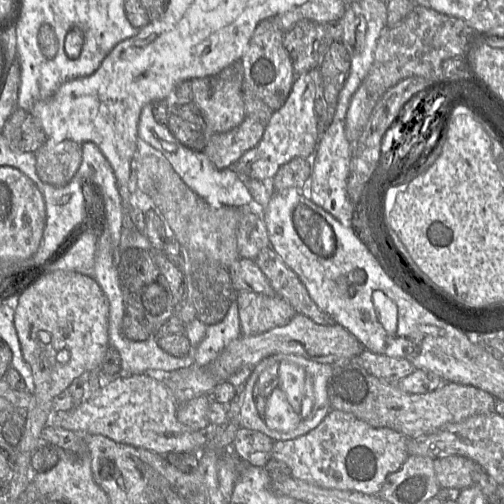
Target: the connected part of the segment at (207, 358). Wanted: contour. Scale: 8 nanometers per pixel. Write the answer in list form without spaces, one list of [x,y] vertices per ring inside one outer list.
[[[234,300],[220,322],[207,326],[205,336],[195,349],[195,364],[199,367],[210,365],[240,335],[238,304]]]

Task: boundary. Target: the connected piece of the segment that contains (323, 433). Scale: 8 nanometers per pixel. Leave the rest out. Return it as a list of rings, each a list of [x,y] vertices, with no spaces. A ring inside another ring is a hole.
[[[331,409],[323,421],[305,435],[275,441],[271,458],[284,462],[297,479],[322,488],[378,495],[386,478],[408,458],[408,438],[390,428],[377,428],[351,413]]]

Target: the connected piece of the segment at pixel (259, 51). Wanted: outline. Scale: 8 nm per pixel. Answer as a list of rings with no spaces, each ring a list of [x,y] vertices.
[[[273,20],[261,21],[241,58],[245,85],[272,111],[280,109],[286,102],[296,74],[291,58],[283,45],[285,32]]]

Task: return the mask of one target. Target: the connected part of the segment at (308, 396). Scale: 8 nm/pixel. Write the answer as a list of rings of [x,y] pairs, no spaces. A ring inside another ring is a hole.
[[[279,363],[280,388],[300,418],[306,418],[312,411],[314,404],[314,390],[311,377],[303,368],[293,363]]]

